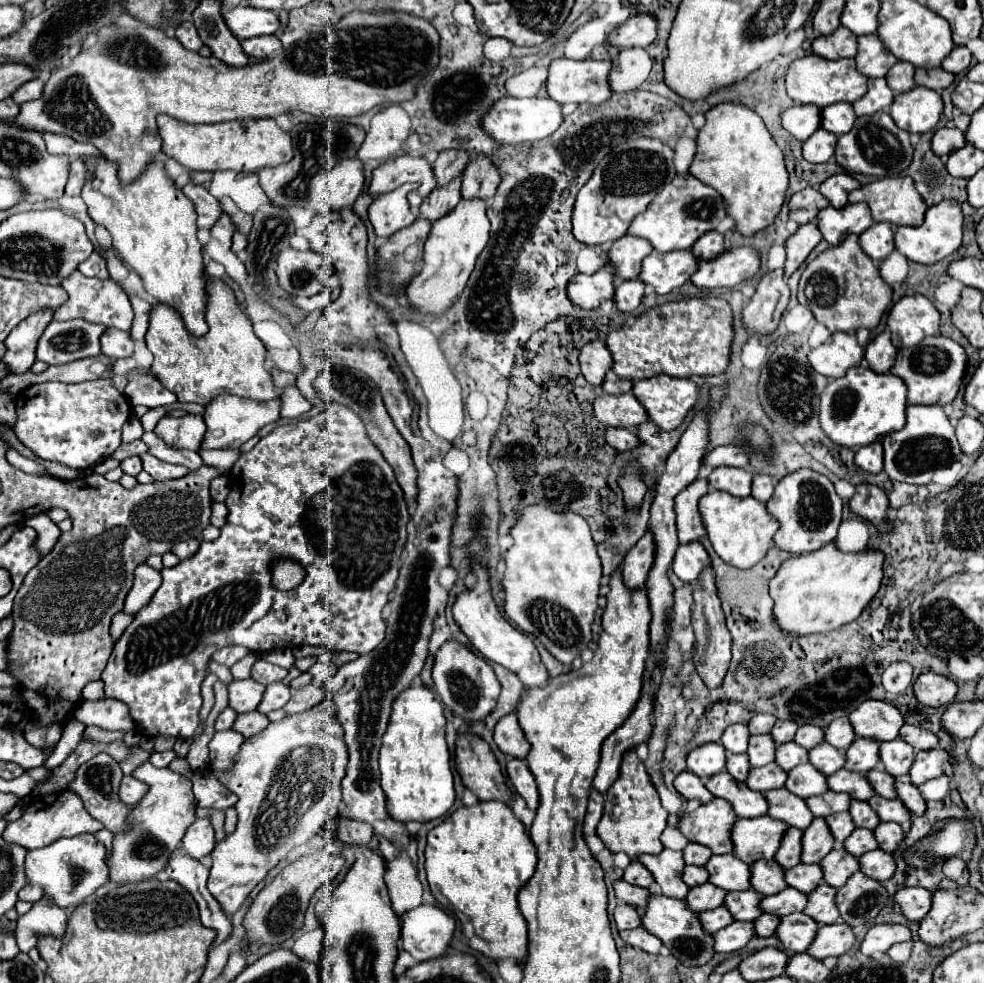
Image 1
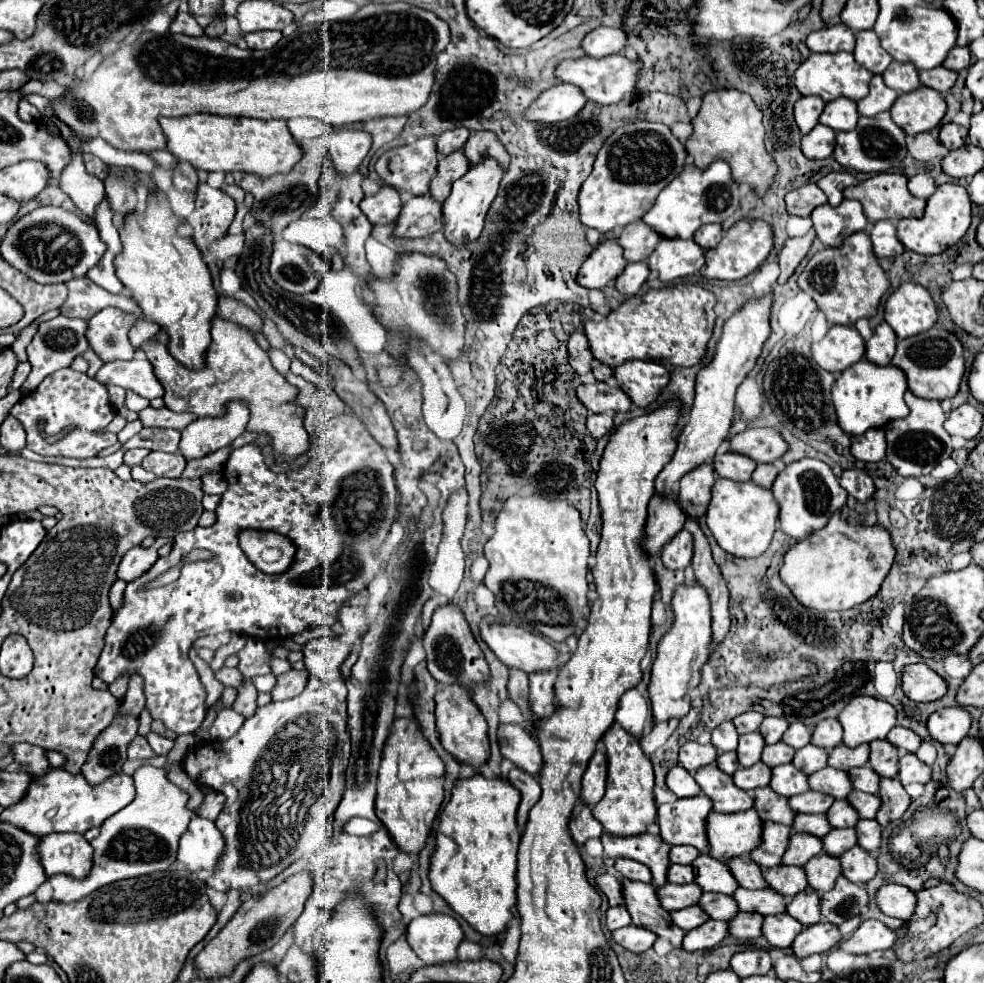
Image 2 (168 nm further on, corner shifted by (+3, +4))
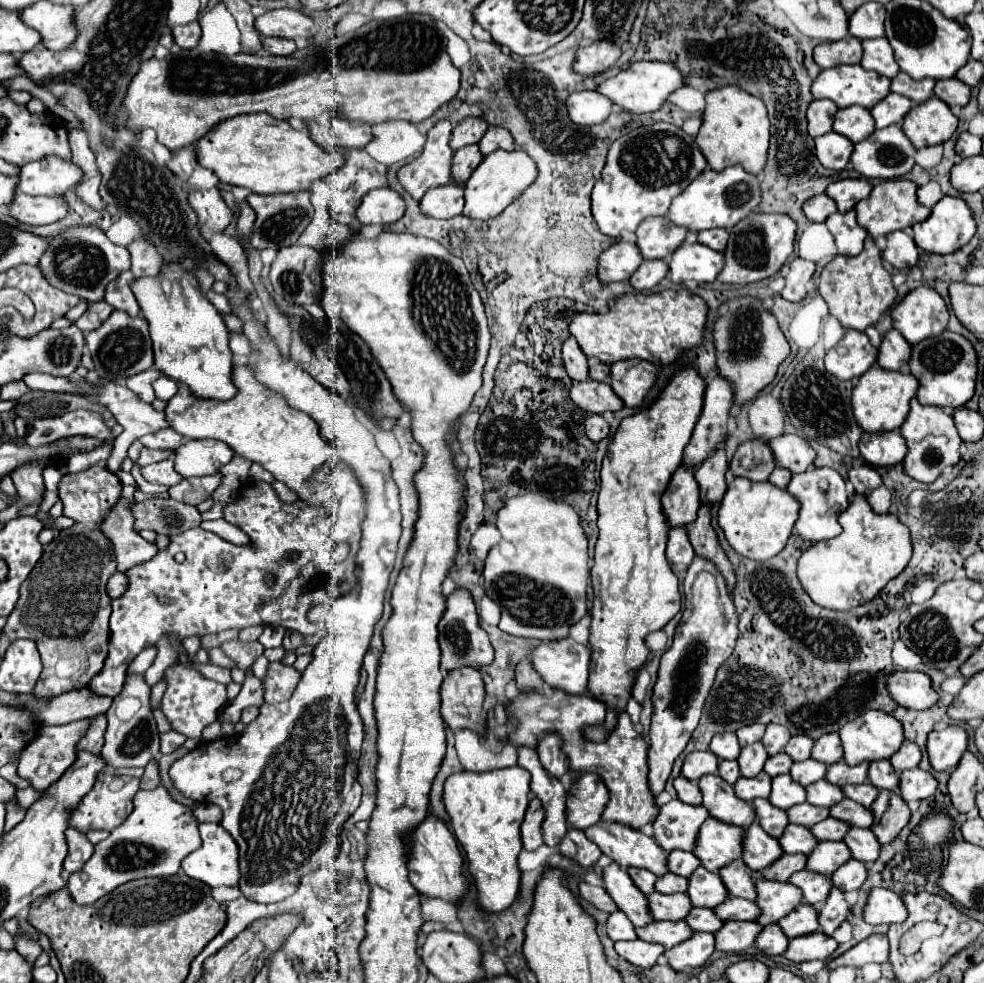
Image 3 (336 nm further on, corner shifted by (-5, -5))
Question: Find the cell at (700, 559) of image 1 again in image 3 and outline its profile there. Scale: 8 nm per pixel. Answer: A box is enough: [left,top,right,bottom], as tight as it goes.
[666,528,694,568]

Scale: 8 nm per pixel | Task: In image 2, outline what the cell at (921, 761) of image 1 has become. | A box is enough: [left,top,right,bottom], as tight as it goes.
[898,753,932,785]

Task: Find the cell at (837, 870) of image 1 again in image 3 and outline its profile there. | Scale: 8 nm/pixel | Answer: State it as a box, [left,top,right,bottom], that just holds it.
[788,870,832,906]

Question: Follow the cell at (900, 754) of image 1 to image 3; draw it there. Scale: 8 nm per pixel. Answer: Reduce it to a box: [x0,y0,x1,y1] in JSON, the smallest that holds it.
[868,760,900,792]

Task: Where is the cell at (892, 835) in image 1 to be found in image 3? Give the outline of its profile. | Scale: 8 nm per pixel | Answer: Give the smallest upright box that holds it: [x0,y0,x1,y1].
[844,828,880,862]

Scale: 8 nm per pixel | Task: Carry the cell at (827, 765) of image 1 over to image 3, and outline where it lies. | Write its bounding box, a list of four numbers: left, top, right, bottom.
[790,758,826,786]

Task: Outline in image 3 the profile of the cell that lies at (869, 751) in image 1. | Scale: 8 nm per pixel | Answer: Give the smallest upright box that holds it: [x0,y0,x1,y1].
[826,760,868,786]

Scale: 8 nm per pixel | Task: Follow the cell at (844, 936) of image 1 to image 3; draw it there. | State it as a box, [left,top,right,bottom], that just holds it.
[784,930,838,962]

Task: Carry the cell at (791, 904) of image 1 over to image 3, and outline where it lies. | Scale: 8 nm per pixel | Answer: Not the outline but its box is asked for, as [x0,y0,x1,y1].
[714,898,760,920]

